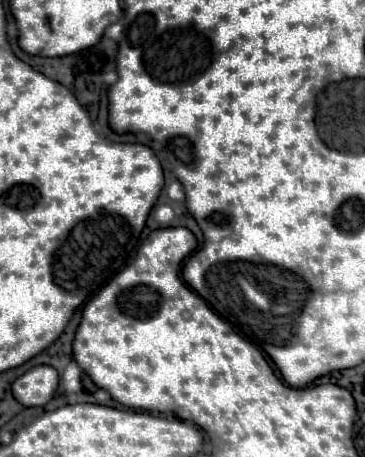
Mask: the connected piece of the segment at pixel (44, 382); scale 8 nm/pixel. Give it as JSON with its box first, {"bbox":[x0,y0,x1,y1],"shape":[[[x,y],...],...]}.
{"bbox":[13,365,59,407],"shape":[[[49,365],[29,369],[13,383],[13,395],[25,407],[45,405],[59,385],[59,373]]]}

